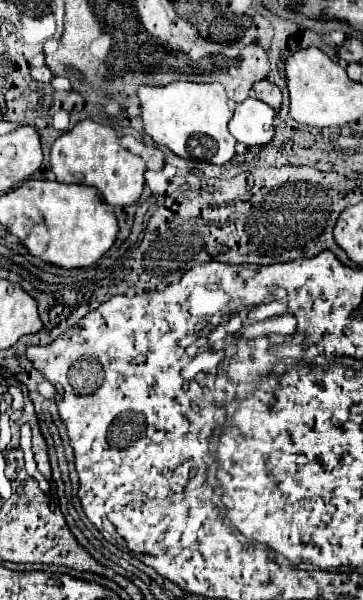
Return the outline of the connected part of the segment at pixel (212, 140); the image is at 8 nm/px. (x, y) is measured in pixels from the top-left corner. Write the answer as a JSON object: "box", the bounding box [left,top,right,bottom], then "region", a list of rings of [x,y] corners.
{"box":[139,82,237,166],"region":[[[173,82],[167,86],[141,86],[139,100],[145,132],[155,144],[169,148],[179,158],[205,160],[221,166],[235,156],[237,140],[227,128],[233,112],[221,84]]]}

